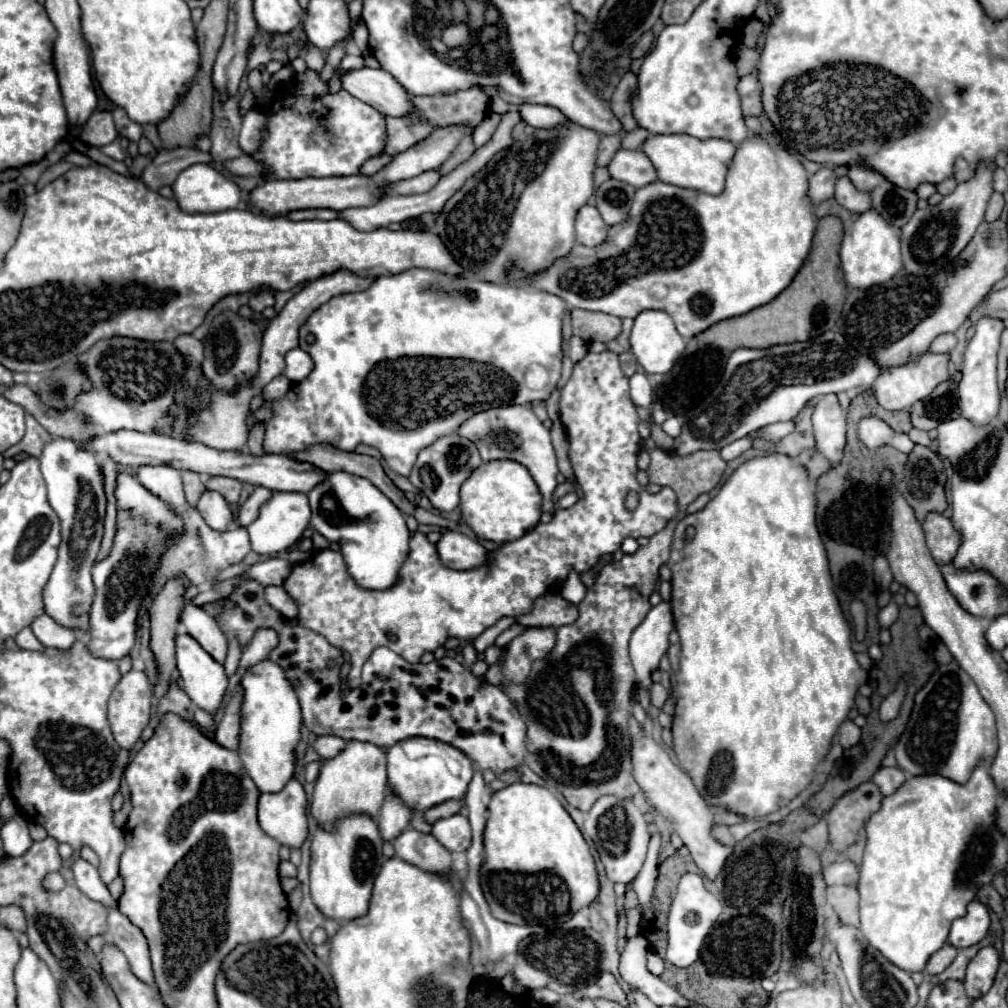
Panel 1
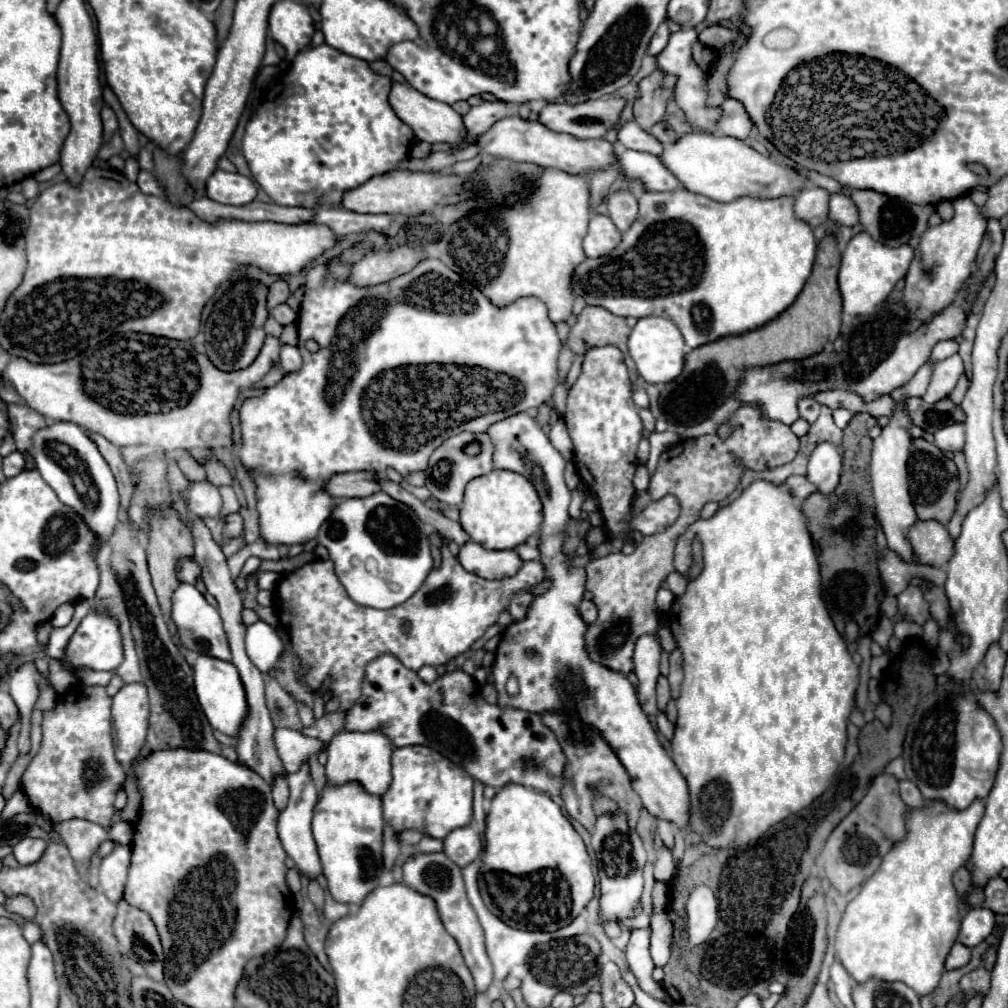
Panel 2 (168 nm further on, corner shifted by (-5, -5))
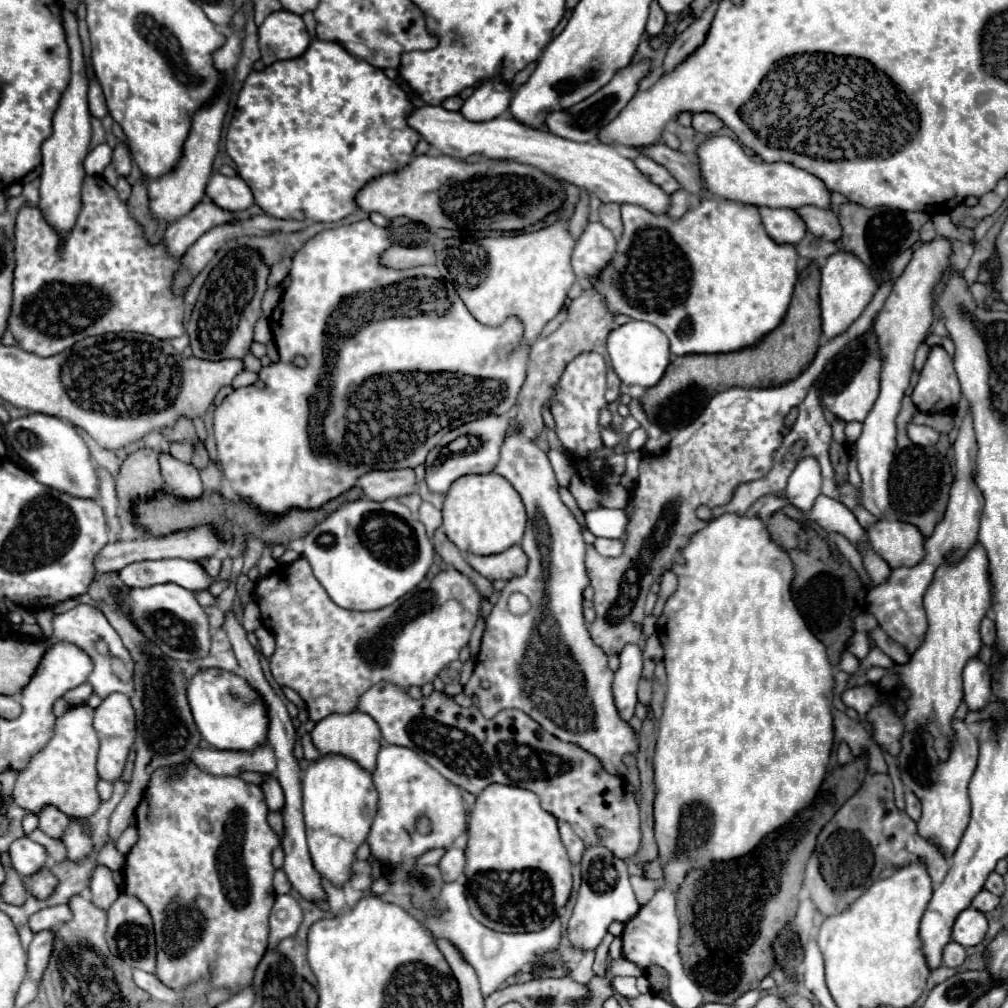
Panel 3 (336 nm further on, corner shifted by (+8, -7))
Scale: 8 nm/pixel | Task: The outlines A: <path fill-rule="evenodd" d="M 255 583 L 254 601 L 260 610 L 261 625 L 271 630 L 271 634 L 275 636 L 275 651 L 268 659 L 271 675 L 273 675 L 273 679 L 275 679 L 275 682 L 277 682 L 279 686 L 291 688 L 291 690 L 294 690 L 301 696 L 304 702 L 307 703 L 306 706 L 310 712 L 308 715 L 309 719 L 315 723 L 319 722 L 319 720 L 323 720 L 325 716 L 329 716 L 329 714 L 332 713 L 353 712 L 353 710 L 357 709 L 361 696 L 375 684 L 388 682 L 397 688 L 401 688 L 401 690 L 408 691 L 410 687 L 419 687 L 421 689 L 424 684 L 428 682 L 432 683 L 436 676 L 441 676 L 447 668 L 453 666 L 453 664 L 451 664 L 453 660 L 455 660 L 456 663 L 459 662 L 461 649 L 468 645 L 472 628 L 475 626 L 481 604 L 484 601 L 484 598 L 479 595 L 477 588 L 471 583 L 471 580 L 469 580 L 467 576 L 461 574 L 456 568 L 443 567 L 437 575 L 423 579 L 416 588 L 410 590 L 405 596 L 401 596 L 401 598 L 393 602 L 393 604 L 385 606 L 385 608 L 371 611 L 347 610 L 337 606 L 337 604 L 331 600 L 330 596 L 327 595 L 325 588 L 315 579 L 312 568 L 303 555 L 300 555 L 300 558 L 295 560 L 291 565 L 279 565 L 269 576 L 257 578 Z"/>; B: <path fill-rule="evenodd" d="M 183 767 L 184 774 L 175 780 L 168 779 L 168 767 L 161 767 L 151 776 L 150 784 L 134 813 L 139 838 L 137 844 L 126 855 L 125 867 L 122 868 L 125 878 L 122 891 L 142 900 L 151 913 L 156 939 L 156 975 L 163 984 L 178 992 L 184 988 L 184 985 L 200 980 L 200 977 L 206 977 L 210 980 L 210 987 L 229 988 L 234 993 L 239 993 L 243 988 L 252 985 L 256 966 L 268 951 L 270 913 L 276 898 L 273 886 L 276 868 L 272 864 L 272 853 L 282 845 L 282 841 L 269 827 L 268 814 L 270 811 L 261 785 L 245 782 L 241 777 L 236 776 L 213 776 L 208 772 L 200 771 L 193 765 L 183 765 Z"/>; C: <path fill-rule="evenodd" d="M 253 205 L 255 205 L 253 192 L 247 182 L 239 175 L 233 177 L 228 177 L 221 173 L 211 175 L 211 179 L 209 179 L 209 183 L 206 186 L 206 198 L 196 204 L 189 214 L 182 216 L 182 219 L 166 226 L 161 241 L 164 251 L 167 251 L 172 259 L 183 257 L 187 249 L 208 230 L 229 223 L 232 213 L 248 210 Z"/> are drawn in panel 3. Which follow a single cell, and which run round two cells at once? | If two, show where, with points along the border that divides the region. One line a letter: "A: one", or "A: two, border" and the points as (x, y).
A: one
B: one
C: two, border (206, 198), (219, 205), (232, 212)

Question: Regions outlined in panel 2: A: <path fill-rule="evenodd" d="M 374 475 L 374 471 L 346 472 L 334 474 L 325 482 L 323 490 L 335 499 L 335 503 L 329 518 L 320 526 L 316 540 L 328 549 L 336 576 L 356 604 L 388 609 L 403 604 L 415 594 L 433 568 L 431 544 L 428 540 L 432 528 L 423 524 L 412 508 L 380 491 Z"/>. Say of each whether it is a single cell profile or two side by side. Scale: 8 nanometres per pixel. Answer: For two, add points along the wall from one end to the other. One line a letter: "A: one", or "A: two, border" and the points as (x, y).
A: two, border (379, 491), (374, 491), (363, 497), (353, 496), (335, 499)

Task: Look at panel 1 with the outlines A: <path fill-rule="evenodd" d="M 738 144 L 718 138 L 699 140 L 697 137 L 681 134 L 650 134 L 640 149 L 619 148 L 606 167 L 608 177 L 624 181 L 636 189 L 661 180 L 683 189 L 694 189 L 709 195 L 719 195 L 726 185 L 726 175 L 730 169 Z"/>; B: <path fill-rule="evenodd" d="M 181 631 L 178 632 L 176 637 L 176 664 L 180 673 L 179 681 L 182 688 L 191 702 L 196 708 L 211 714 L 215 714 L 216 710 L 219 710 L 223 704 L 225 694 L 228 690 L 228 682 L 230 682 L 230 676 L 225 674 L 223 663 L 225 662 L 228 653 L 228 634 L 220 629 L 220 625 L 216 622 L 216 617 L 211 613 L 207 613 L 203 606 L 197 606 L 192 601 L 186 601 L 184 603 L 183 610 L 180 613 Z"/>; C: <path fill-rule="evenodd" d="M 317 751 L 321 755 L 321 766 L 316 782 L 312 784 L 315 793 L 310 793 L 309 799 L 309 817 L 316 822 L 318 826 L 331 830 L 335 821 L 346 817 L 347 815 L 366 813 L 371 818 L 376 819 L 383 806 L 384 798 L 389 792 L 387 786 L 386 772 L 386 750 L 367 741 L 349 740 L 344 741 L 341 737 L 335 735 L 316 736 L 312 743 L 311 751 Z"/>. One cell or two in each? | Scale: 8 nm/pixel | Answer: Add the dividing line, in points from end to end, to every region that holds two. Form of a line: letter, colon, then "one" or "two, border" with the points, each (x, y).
A: two, border (639, 150), (654, 166), (659, 179)
B: two, border (181, 631), (183, 630), (190, 634), (218, 662), (222, 663)
C: two, border (346, 741), (344, 747), (336, 754), (321, 761)

